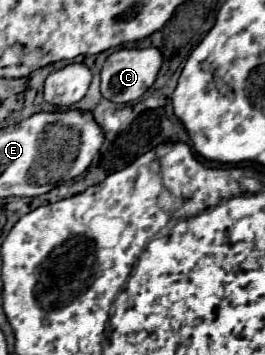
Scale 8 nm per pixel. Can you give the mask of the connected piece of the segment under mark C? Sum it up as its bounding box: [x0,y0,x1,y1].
[102,46,164,104]

